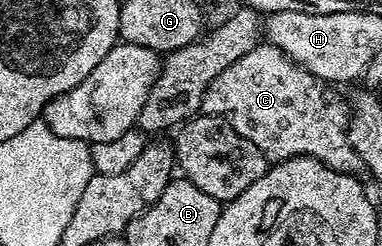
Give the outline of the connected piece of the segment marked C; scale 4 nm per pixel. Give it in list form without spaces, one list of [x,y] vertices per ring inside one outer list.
[[[261,43],[230,63],[210,87],[200,104],[210,117],[223,117],[242,139],[250,139],[269,163],[291,157],[313,157],[340,173],[359,174],[360,156],[348,138],[349,102],[327,93],[325,82],[292,61],[277,45]]]

